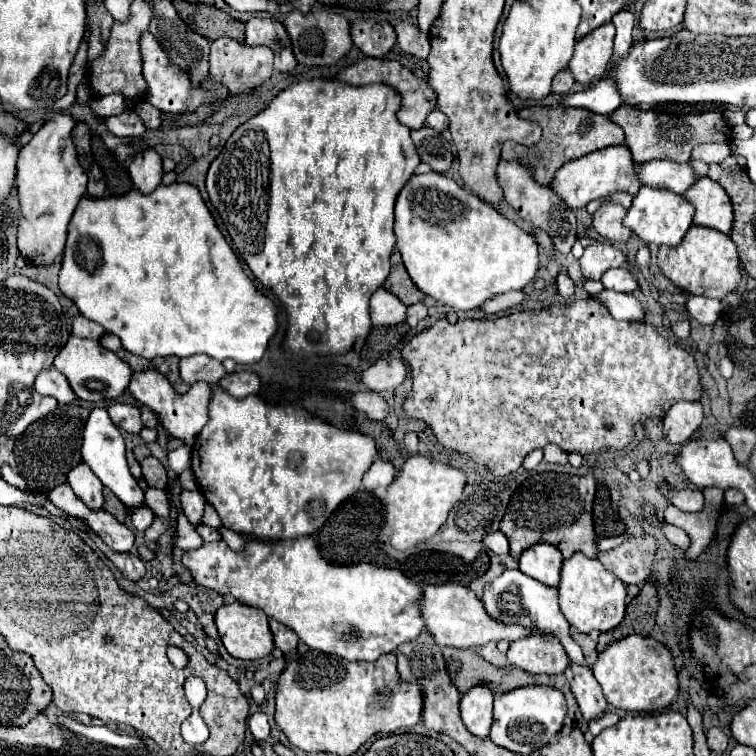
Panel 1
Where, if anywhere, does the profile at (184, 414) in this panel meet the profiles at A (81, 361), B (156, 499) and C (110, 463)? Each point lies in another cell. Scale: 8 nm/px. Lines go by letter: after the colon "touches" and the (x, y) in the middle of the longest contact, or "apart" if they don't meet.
A: touches (129, 380)
B: apart
C: apart

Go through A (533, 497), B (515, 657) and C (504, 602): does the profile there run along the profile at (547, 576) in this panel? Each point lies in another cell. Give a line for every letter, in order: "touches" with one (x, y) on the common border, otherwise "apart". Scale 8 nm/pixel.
A: touches (547, 543)
B: apart
C: touches (536, 579)

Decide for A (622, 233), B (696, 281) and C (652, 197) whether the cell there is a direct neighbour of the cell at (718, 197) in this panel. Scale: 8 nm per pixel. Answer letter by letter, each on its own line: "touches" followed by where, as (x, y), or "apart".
A: apart
B: touches (711, 227)
C: touches (691, 205)

